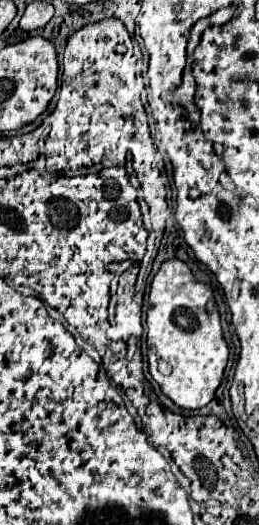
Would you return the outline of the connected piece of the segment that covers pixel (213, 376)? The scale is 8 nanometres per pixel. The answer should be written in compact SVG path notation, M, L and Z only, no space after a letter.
M174 257L162 263L160 271L154 275L148 301L146 357L152 379L160 385L162 393L182 409L208 405L220 387L230 355L210 285L198 281L190 267Z

